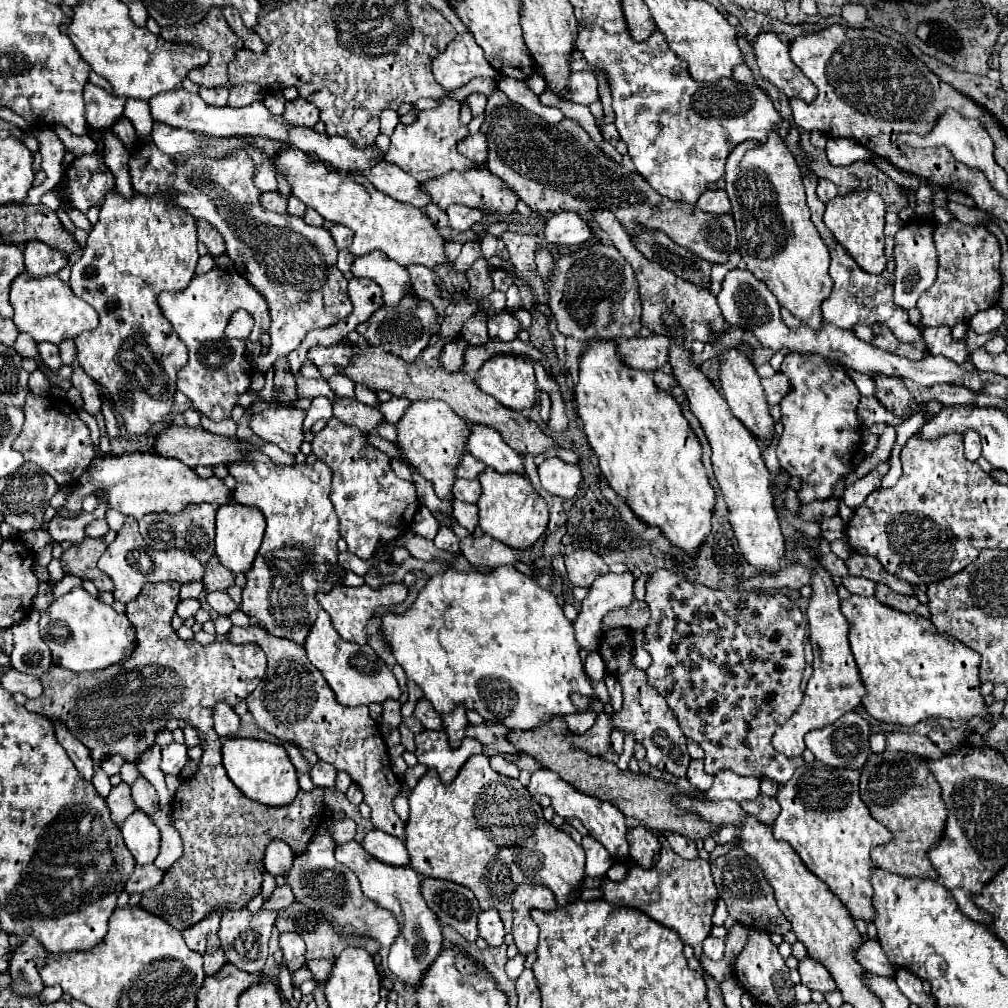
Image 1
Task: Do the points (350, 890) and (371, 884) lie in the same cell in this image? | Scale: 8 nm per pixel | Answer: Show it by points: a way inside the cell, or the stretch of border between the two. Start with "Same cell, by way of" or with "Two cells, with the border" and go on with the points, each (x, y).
Two cells, with the border (335, 854), (336, 860), (347, 866), (358, 877), (362, 892), (370, 900), (377, 902), (382, 908), (386, 908), (395, 916)

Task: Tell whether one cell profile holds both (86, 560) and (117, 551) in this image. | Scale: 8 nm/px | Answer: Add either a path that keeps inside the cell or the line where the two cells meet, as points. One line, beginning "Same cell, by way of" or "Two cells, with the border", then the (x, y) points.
Two cells, with the border (107, 545), (106, 551), (100, 556), (97, 565), (98, 568), (102, 569), (102, 572), (109, 574), (110, 578), (114, 581), (113, 593)

